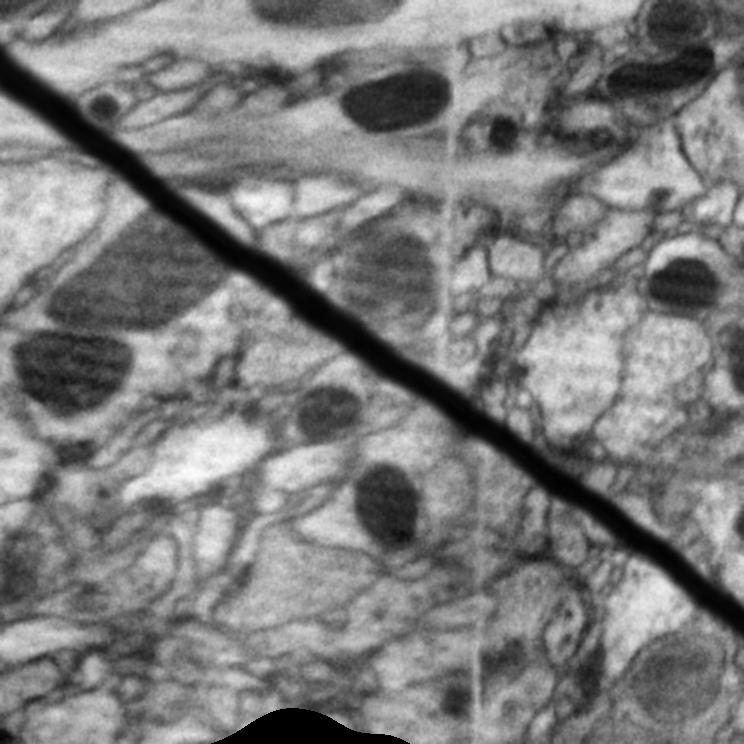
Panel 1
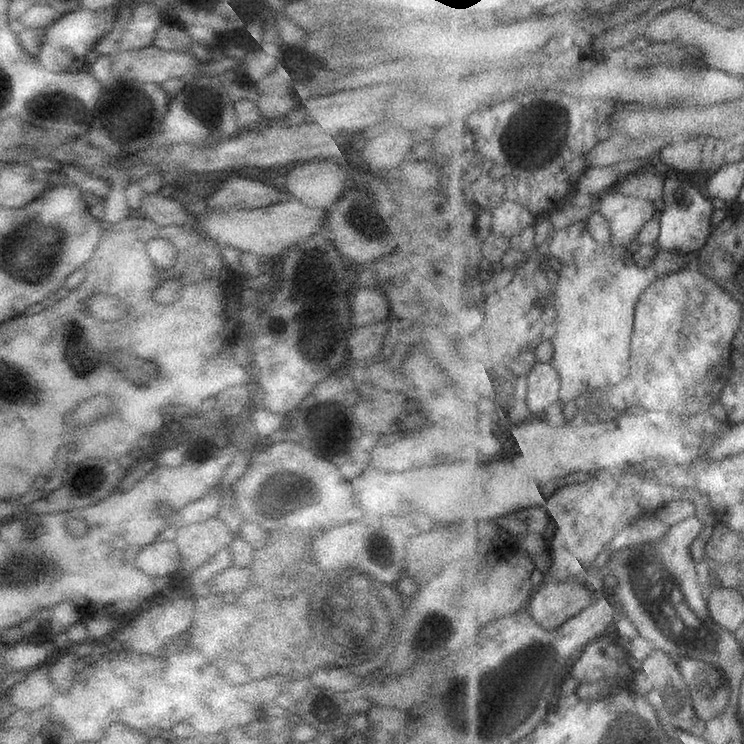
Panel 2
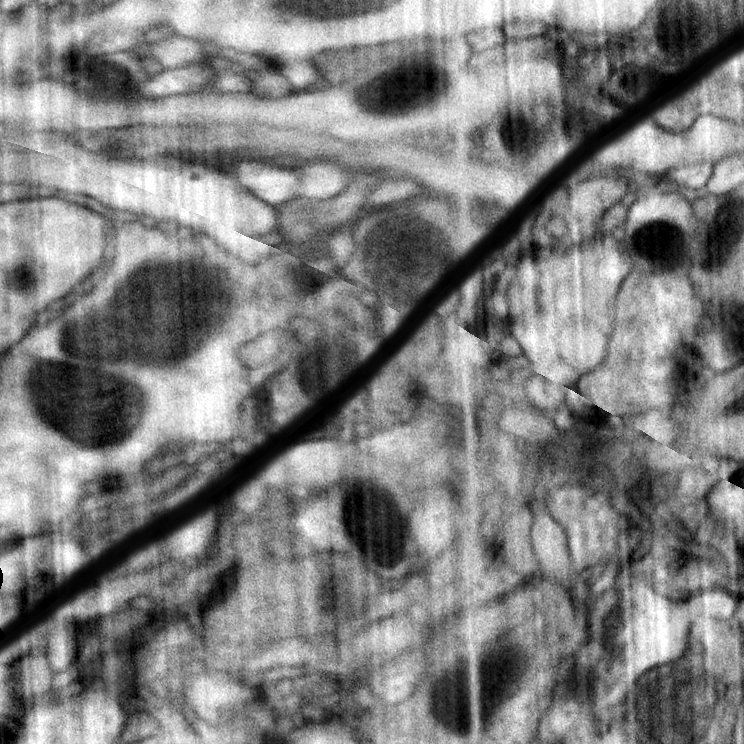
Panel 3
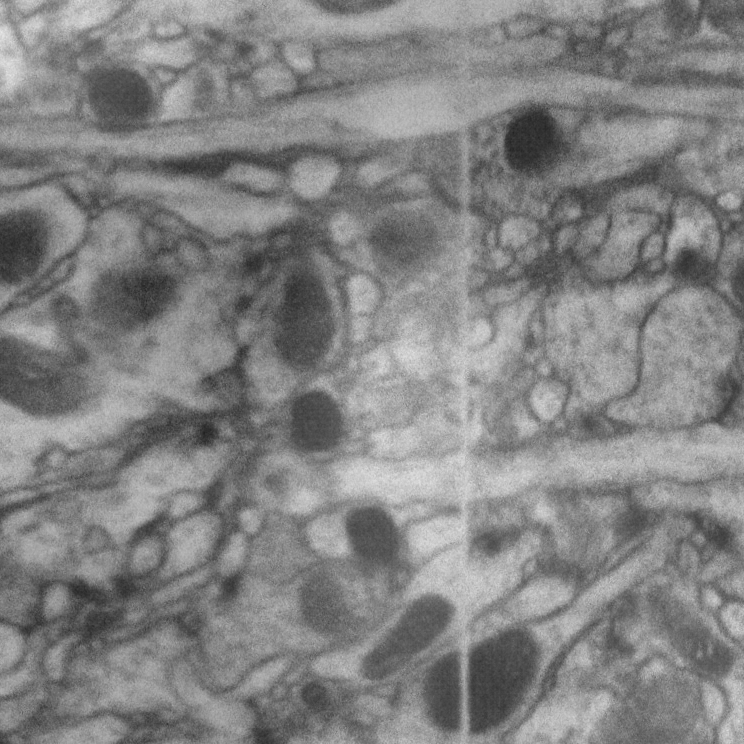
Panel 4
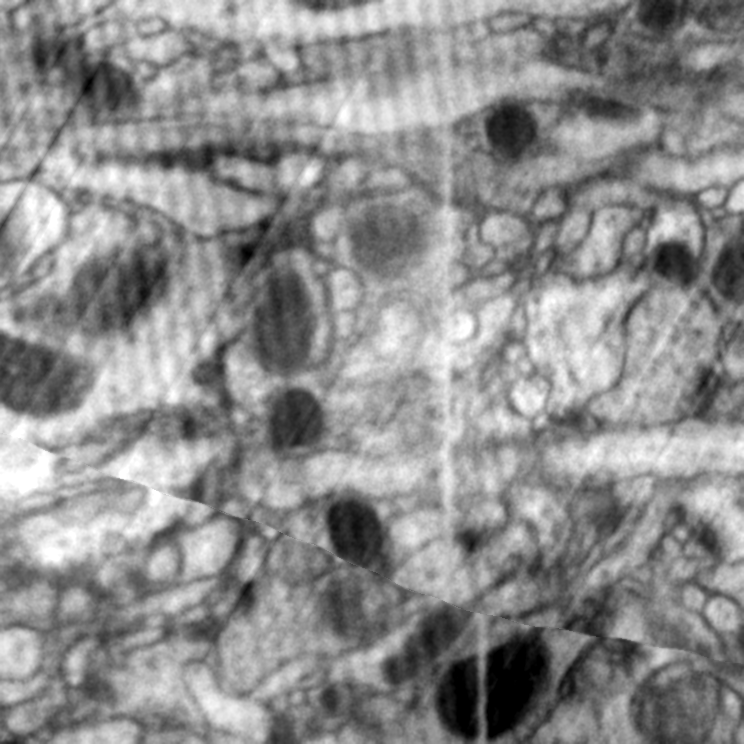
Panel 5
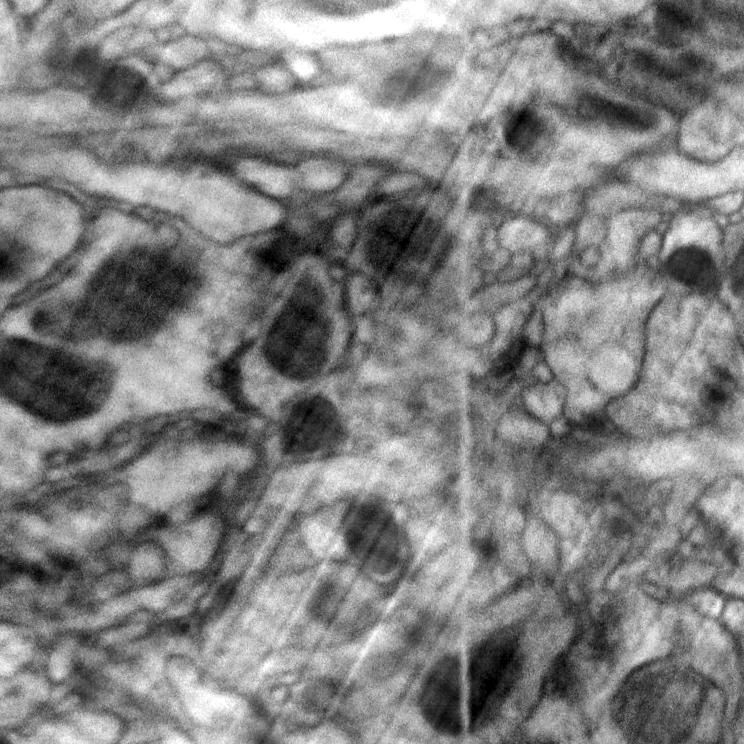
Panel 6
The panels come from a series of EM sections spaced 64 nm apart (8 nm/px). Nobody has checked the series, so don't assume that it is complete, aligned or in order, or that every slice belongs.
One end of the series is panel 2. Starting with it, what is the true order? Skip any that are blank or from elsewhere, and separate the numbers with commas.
2, 4, 5, 6, 3, 1

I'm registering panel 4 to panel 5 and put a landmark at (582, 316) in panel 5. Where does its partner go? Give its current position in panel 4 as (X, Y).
(599, 321)

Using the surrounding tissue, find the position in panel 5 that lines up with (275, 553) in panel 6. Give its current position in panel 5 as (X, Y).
(292, 558)

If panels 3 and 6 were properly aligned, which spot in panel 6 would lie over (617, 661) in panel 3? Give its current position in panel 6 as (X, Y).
(606, 660)

